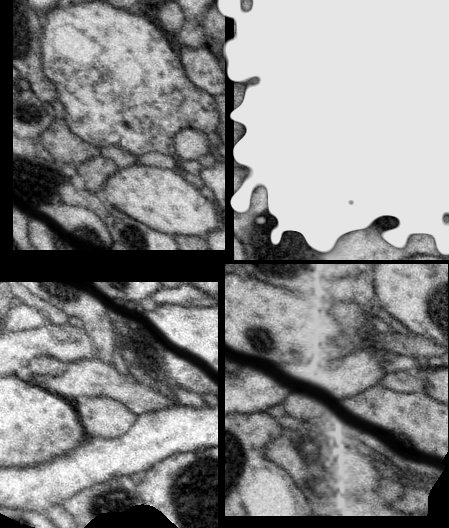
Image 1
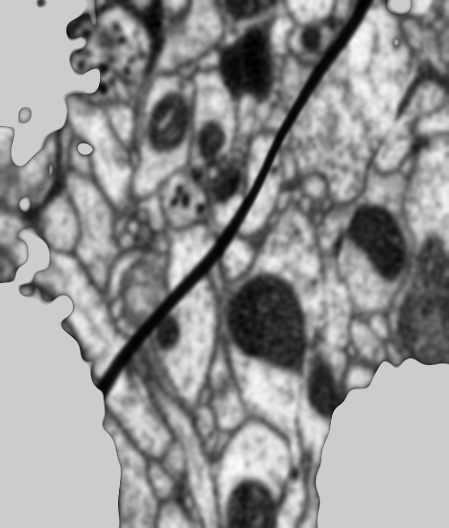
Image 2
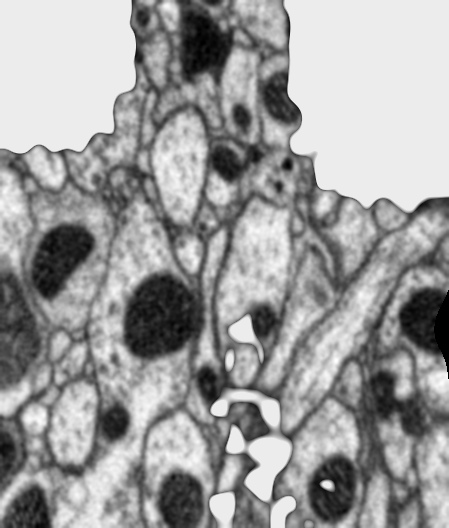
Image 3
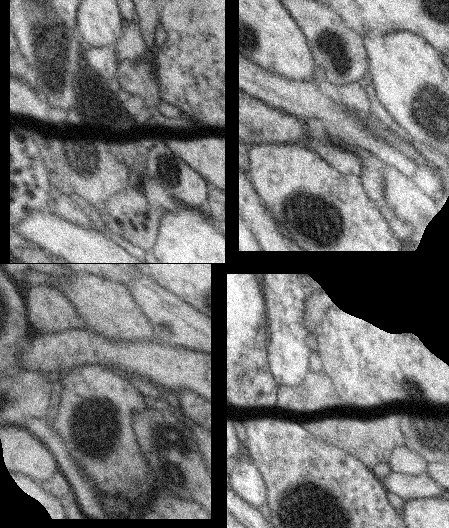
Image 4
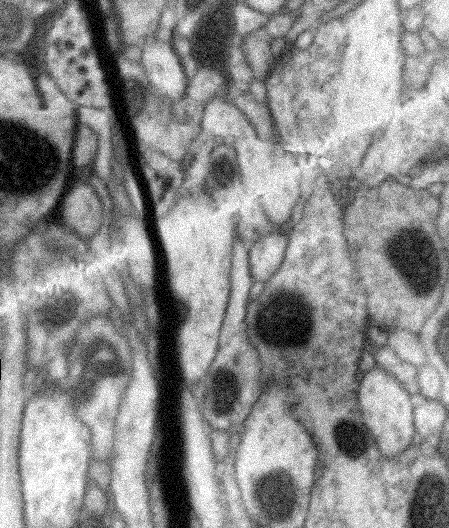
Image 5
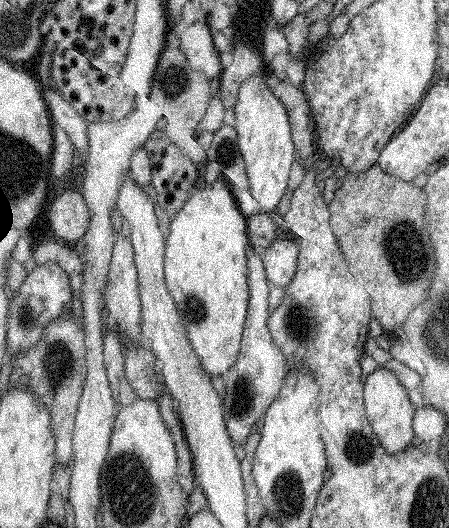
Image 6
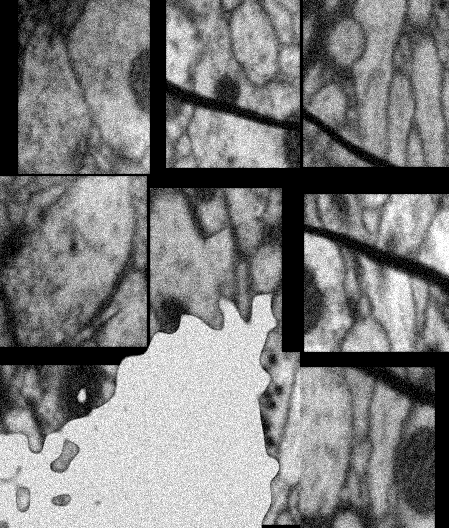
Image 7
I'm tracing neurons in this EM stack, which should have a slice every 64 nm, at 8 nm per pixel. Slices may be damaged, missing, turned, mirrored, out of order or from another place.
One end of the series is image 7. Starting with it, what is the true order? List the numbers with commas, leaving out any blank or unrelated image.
7, 6, 5, 4, 3, 2, 1

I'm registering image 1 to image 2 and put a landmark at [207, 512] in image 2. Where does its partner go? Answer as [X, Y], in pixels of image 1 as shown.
[439, 348]

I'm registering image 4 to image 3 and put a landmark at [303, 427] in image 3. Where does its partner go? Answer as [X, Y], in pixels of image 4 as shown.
[293, 154]

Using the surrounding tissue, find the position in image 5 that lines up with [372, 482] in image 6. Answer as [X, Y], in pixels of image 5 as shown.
[370, 476]

